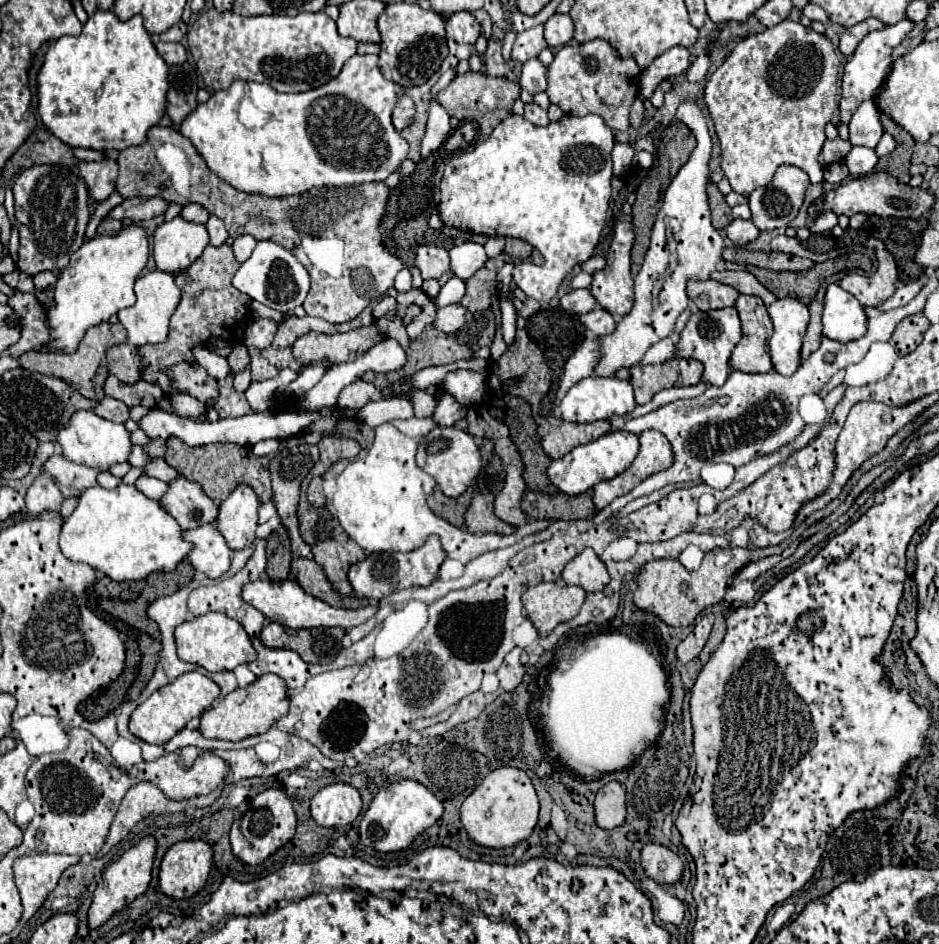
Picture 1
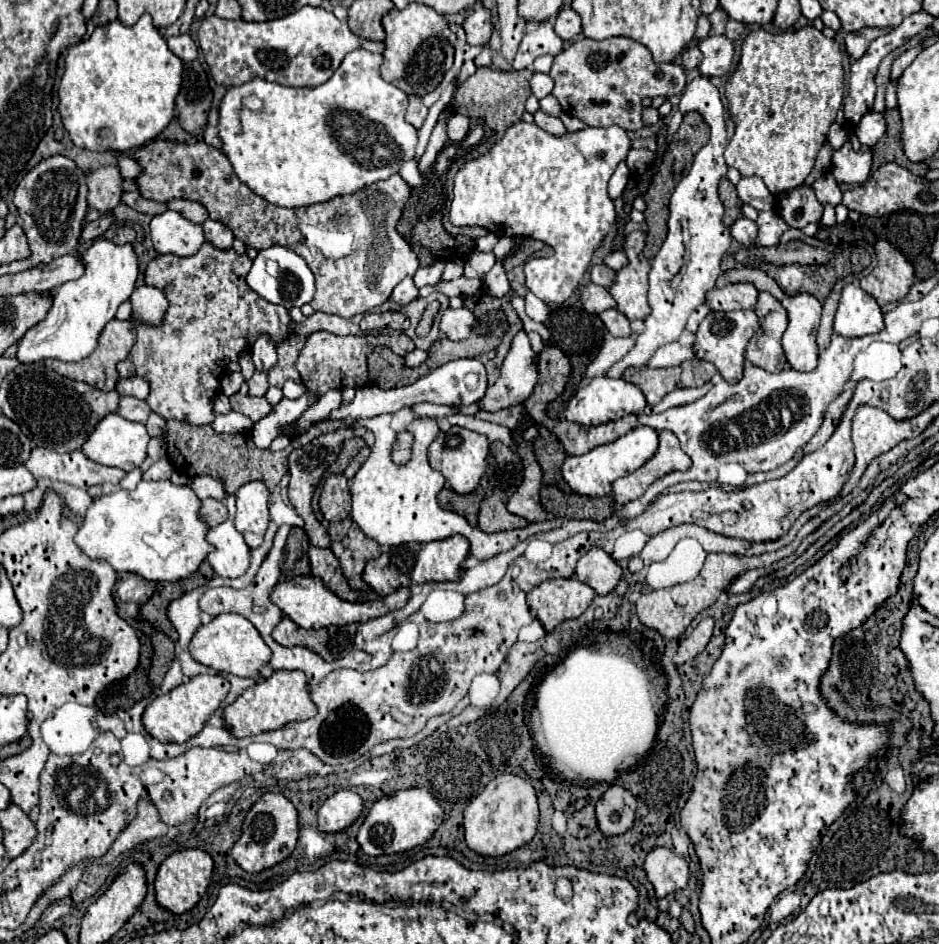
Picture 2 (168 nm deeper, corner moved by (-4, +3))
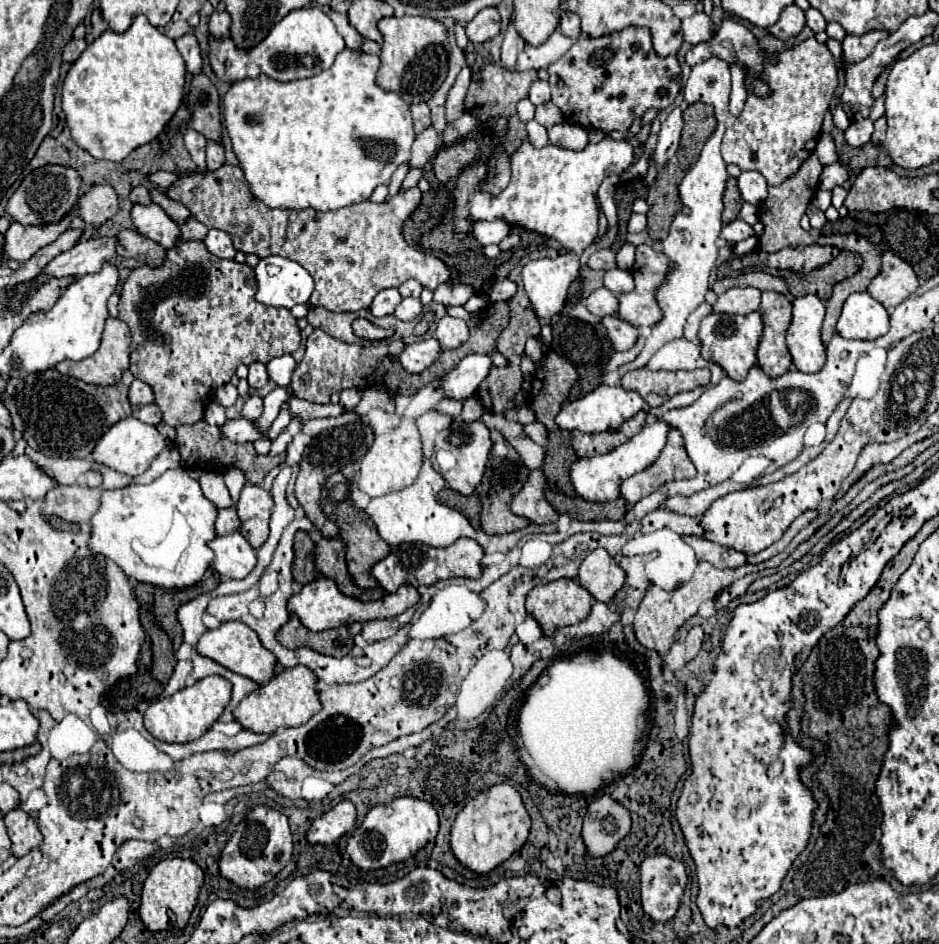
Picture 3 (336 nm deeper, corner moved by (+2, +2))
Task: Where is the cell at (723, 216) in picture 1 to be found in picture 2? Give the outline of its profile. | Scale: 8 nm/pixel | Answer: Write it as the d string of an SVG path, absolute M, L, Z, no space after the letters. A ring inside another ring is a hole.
M723 178L721 184L719 184L719 198L725 206L725 216L723 216L723 224L725 226L731 226L739 216L741 216L741 200L737 198L737 192L735 192L735 186Z

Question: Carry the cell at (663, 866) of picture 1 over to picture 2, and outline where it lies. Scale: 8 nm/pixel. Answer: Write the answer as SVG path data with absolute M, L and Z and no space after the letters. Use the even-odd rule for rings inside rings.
M657 846L645 858L645 872L649 882L655 886L657 898L663 898L671 892L683 890L689 882L689 866L673 850Z

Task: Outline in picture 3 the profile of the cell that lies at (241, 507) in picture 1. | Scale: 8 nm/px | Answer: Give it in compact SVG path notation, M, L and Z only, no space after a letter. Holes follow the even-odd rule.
M247 483L241 491L241 499L235 505L243 529L241 535L259 549L269 537L269 517L273 511L273 497L259 485Z

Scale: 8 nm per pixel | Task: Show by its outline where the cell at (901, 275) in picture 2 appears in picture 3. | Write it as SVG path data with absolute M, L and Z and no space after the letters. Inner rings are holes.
M885 251L883 253L883 269L871 281L869 295L877 299L883 307L897 307L901 301L911 297L919 287L919 277L913 267L905 263L901 257Z

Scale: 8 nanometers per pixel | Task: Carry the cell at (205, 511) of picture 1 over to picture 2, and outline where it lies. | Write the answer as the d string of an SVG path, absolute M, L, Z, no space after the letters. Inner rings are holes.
M205 498L201 500L201 508L199 508L199 518L209 526L217 526L221 524L221 520L227 518L227 508L221 500L215 500L215 498Z

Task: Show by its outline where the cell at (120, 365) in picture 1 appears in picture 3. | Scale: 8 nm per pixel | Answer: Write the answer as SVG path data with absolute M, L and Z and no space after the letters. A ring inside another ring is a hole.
M47 369L47 373L9 379L3 403L13 415L15 433L35 451L41 451L47 457L87 459L107 429L131 415L133 407L127 397L131 383L133 375L129 371L125 371L123 381L117 385L101 387L61 375L57 369Z

